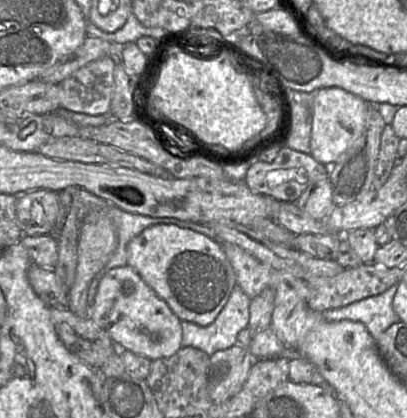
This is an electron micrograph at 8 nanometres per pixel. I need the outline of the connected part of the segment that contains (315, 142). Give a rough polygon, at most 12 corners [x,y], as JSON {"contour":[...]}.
{"contour":[[315,92],[310,155],[332,165],[365,129],[368,103]]}

